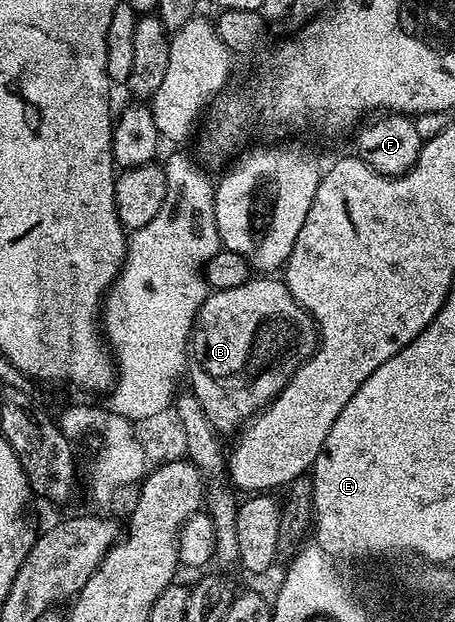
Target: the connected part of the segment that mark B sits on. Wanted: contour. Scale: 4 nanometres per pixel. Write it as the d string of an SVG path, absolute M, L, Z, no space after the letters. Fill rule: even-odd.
M258 275L255 278L255 281L254 278L247 280L242 286L213 290L194 316L194 328L189 333L189 388L194 397L200 399L204 415L208 415L219 431L237 430L265 409L318 348L318 330L314 319L298 306L285 280L274 275Z

